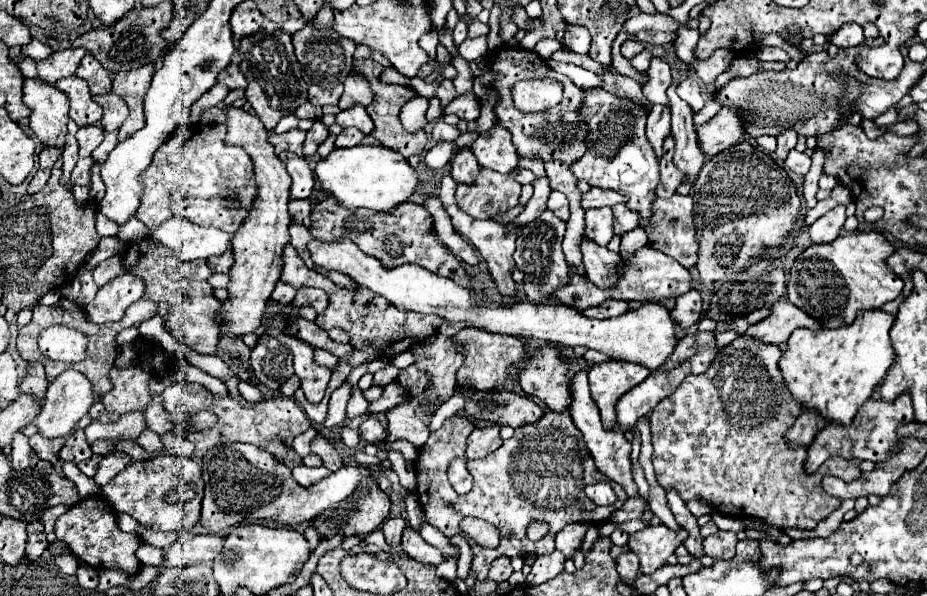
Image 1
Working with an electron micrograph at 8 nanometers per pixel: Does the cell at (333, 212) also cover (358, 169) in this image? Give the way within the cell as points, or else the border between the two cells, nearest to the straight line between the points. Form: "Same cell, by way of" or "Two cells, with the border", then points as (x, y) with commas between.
Two cells, with the border (324, 194), (334, 195), (335, 199), (338, 199), (340, 206), (344, 208), (367, 208), (371, 211), (386, 214), (394, 213), (400, 204), (410, 201)

